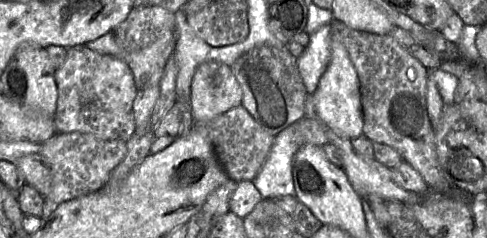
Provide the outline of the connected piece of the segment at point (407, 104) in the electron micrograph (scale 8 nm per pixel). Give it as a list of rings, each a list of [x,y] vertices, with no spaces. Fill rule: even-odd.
[[[333,20],[331,33],[339,38],[347,49],[349,58],[357,72],[360,87],[363,134],[373,143],[393,147],[404,161],[409,163],[423,177],[430,190],[450,192],[453,190],[445,178],[438,161],[434,132],[427,112],[427,70],[391,35],[378,35],[349,28],[342,22]]]

